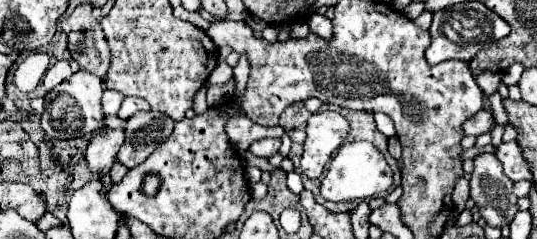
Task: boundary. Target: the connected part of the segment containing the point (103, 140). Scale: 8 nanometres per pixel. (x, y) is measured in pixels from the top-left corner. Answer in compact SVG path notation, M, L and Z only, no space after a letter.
M104 127L100 133L96 133L88 145L86 161L92 171L100 171L100 181L104 185L104 193L110 191L112 181L108 177L110 165L116 161L116 153L124 143L124 131L122 129L110 129Z

